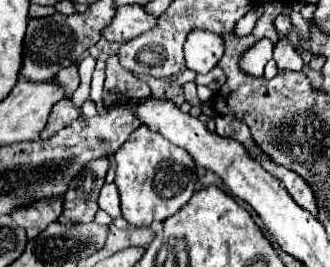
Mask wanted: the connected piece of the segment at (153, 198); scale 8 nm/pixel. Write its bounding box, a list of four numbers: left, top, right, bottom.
[113,126,195,226]

